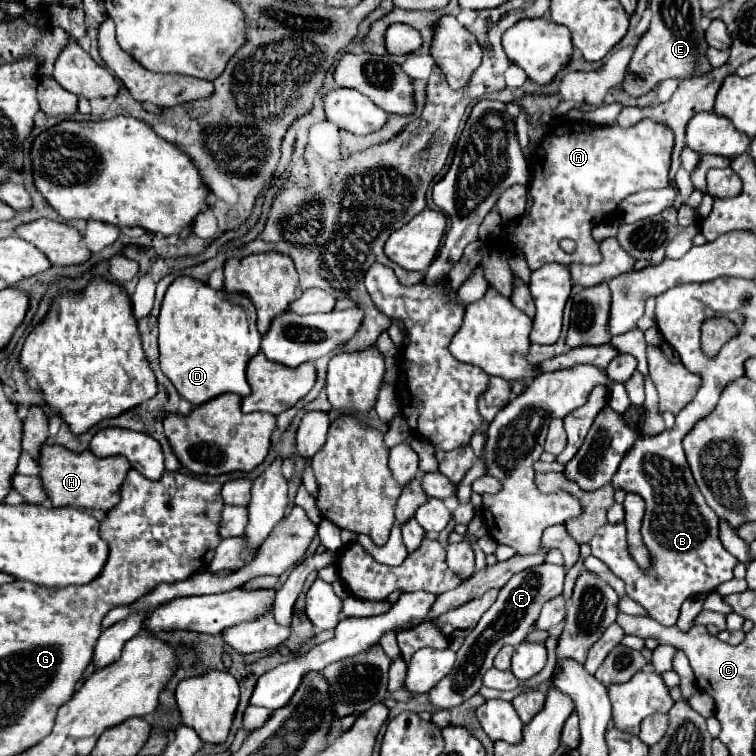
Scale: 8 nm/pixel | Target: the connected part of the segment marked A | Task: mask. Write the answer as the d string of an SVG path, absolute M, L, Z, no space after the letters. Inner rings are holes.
M562 120L554 124L550 134L540 142L530 162L530 172L532 172L530 192L534 198L532 210L526 216L520 216L516 222L506 224L500 240L514 242L518 248L522 248L530 270L536 270L552 262L562 266L568 266L572 262L598 264L602 256L598 250L598 242L592 238L592 228L608 220L626 196L646 188L670 186L668 170L670 170L672 146L674 146L674 136L670 134L670 130L666 130L666 126L654 120L640 120L638 124L630 128L622 128L616 124L614 126L584 126L574 120ZM562 238L572 238L578 244L574 254L566 254L560 248Z

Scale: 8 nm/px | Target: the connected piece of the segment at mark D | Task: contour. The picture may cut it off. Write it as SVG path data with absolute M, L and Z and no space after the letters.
M180 276L166 290L158 328L160 368L192 406L226 392L250 394L246 364L260 350L260 332L256 330L256 308L248 296L242 292L226 292L224 288L214 290L206 282Z

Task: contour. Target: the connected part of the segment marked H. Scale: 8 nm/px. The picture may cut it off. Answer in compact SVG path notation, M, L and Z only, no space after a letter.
M42 444L40 456L38 456L38 468L40 468L44 490L52 506L74 506L74 508L86 508L86 510L98 508L108 512L120 502L118 490L120 490L122 478L130 470L130 464L122 456L98 458L90 450L76 454L60 444Z

